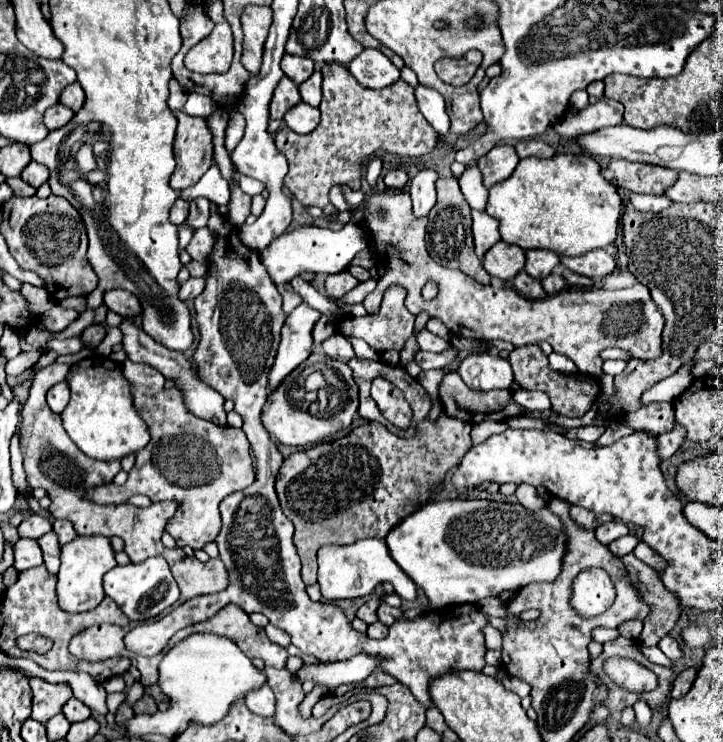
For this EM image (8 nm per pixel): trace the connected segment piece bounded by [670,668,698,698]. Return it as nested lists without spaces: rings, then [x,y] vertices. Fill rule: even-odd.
[[[686,668],[686,670],[682,670],[680,674],[678,674],[678,678],[674,680],[674,688],[672,688],[672,692],[670,692],[670,696],[672,698],[682,698],[690,688],[692,688],[692,684],[694,684],[694,680],[696,680],[696,668]]]

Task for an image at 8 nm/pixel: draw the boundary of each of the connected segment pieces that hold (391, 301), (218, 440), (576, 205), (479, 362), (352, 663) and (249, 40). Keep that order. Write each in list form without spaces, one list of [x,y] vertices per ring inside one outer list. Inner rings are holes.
[[[392,284],[382,298],[382,310],[374,316],[364,316],[364,318],[354,318],[354,316],[346,316],[338,322],[338,330],[342,334],[350,334],[356,338],[366,340],[376,352],[386,352],[390,348],[400,350],[404,346],[404,342],[410,338],[412,328],[414,328],[414,316],[404,308],[404,298],[406,298],[406,290],[398,284]]]
[[[126,360],[122,364],[124,376],[132,386],[132,402],[134,408],[140,412],[140,418],[146,422],[152,438],[148,442],[146,448],[136,452],[136,464],[130,470],[130,476],[126,480],[124,486],[116,486],[116,484],[106,484],[100,486],[96,490],[90,492],[90,500],[96,500],[98,504],[124,504],[128,502],[130,496],[134,494],[144,494],[148,496],[152,502],[162,502],[162,500],[176,500],[180,502],[180,510],[176,512],[176,516],[172,516],[166,522],[166,532],[176,540],[176,544],[182,546],[192,546],[194,550],[202,548],[208,542],[214,542],[214,538],[220,532],[220,512],[218,512],[218,504],[232,492],[244,490],[248,484],[252,484],[254,480],[254,468],[252,468],[252,458],[250,458],[250,442],[244,436],[244,432],[240,428],[220,428],[212,422],[200,420],[196,416],[192,416],[184,404],[182,404],[182,396],[178,388],[164,388],[164,376],[160,376],[160,372],[156,372],[154,368],[142,366],[142,364],[132,364],[130,360]],[[172,456],[182,456],[186,458],[186,464],[182,466],[174,466],[168,464],[168,458]]]
[[[556,154],[546,160],[524,158],[512,176],[490,188],[486,212],[500,222],[500,236],[508,244],[524,250],[546,248],[558,252],[562,266],[588,278],[602,278],[614,272],[616,262],[606,246],[618,234],[622,200],[616,188],[602,178],[592,156]]]
[[[472,354],[468,356],[458,374],[462,380],[476,390],[494,390],[494,388],[510,388],[512,386],[512,368],[506,358],[498,354]]]
[[[358,654],[352,660],[344,660],[344,662],[302,666],[302,670],[298,670],[294,676],[300,682],[312,680],[314,684],[322,684],[332,690],[342,684],[354,684],[366,680],[376,670],[376,664],[378,664],[376,656]]]
[[[246,6],[240,16],[244,30],[244,52],[242,64],[254,76],[260,72],[260,56],[264,52],[264,40],[268,38],[268,30],[272,24],[272,8],[270,6]]]

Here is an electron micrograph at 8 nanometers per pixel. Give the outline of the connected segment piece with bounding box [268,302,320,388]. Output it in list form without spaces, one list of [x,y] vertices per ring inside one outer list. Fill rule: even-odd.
[[[306,302],[296,306],[284,320],[282,326],[282,342],[276,354],[276,362],[270,372],[270,388],[276,388],[288,372],[292,372],[298,364],[302,364],[312,352],[312,328],[320,312],[310,308]]]

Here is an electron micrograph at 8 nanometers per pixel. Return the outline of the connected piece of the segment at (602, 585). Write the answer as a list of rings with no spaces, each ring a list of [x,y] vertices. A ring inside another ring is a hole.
[[[590,568],[576,576],[572,585],[571,604],[585,618],[604,612],[614,602],[614,584],[600,568]]]

